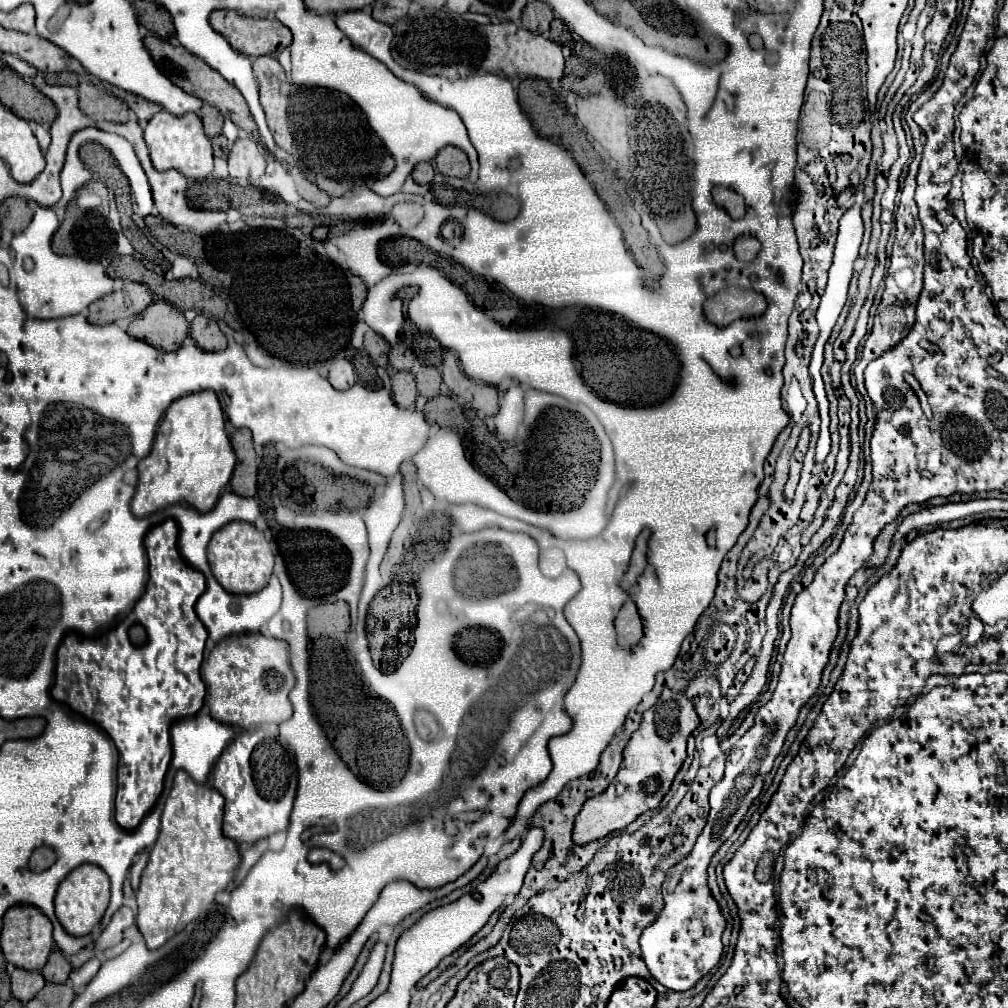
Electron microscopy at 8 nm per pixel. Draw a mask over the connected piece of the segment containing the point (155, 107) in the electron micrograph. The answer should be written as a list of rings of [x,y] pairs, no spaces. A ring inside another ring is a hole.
[[[127,94],[125,102],[127,102],[127,106],[137,114],[137,118],[139,118],[141,122],[147,122],[151,116],[155,116],[157,112],[163,110],[161,104],[149,102],[149,100],[145,100],[145,98],[141,98],[141,96],[135,96],[135,94]]]

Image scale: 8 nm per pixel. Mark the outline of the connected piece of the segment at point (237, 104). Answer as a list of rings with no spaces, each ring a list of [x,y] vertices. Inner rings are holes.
[[[147,34],[143,40],[145,40],[145,46],[147,46],[147,50],[151,52],[151,56],[153,56],[157,68],[159,68],[171,82],[175,82],[175,84],[177,84],[179,88],[183,88],[185,92],[189,92],[189,94],[193,94],[193,96],[197,96],[197,98],[201,98],[203,102],[213,104],[215,108],[219,108],[219,112],[221,112],[223,116],[229,116],[229,118],[235,122],[235,126],[239,126],[241,130],[245,130],[245,132],[257,136],[257,128],[255,128],[255,122],[251,120],[251,112],[249,112],[249,108],[247,108],[247,102],[243,100],[243,96],[239,96],[239,92],[235,90],[235,86],[231,86],[227,80],[223,80],[223,76],[219,76],[219,72],[215,72],[211,66],[207,66],[201,58],[193,56],[191,52],[187,52],[183,46],[173,46],[173,44],[169,44],[169,42],[161,40],[159,36],[151,36],[151,34]]]

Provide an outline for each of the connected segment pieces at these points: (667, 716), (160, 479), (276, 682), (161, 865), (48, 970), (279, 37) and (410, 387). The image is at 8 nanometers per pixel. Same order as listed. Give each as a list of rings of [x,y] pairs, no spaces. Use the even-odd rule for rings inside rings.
[[[665,688],[657,704],[643,712],[641,726],[625,746],[623,762],[609,788],[603,794],[587,800],[581,812],[577,814],[573,830],[575,842],[587,844],[591,840],[607,838],[609,834],[627,828],[643,812],[657,808],[687,758],[687,738],[699,726],[699,722],[701,720],[695,712],[693,702],[683,692]]]
[[[211,390],[187,394],[169,406],[165,420],[171,426],[169,434],[155,436],[149,456],[145,456],[137,466],[139,482],[131,500],[131,512],[137,518],[145,518],[155,510],[181,502],[197,512],[209,512],[219,500],[219,494],[229,482],[237,462],[225,432],[225,416],[219,400]]]
[[[259,632],[229,636],[211,650],[200,673],[203,682],[207,684],[207,704],[211,716],[221,724],[241,728],[281,724],[293,714],[287,694],[295,686],[295,676],[289,666],[287,644],[283,640],[265,638]]]
[[[181,770],[175,776],[171,794],[165,802],[163,816],[161,816],[161,832],[159,832],[159,838],[157,838],[153,850],[151,850],[147,868],[141,876],[141,884],[137,890],[137,904],[139,904],[137,926],[139,926],[139,932],[143,934],[149,950],[163,946],[171,936],[181,932],[191,920],[195,920],[213,902],[215,894],[225,890],[225,886],[233,880],[235,870],[241,862],[241,856],[239,856],[237,844],[223,836],[223,830],[221,830],[223,820],[221,818],[223,818],[223,796],[209,786],[195,784]]]
[[[53,952],[45,964],[45,968],[41,970],[43,978],[47,982],[53,984],[65,984],[69,974],[71,974],[71,964],[65,960],[65,956],[61,952]]]
[[[215,10],[209,16],[209,24],[245,56],[275,54],[291,44],[291,32],[279,20],[247,18],[233,10]]]
[[[393,372],[391,374],[393,384],[393,400],[401,408],[415,408],[417,398],[417,386],[411,372]]]

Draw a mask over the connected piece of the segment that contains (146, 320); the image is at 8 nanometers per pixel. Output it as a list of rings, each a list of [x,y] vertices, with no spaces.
[[[157,300],[133,318],[127,334],[155,348],[171,352],[177,350],[189,336],[189,322],[181,310],[173,308],[165,300]]]

